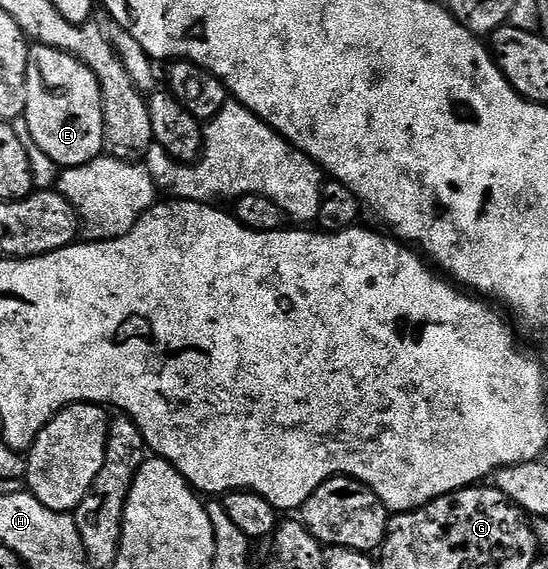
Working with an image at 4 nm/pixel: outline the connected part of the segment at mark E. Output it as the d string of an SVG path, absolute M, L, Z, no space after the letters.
M32 44L29 48L27 64L27 108L25 128L30 144L36 145L55 164L63 169L75 168L100 156L104 152L103 143L103 96L99 80L94 71L84 61L78 61L71 53L54 49L48 45Z

